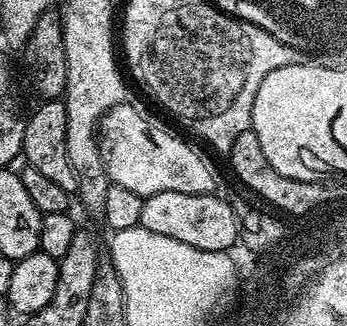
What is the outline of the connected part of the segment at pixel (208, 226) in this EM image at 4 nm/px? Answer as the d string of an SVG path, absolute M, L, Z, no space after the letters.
M160 191L148 196L142 205L140 226L151 229L151 233L163 233L163 237L171 237L183 245L195 245L195 249L204 251L224 251L232 243L238 242L237 232L233 228L233 218L238 214L225 199L220 199L217 193L207 195L192 195L191 193L175 193Z

